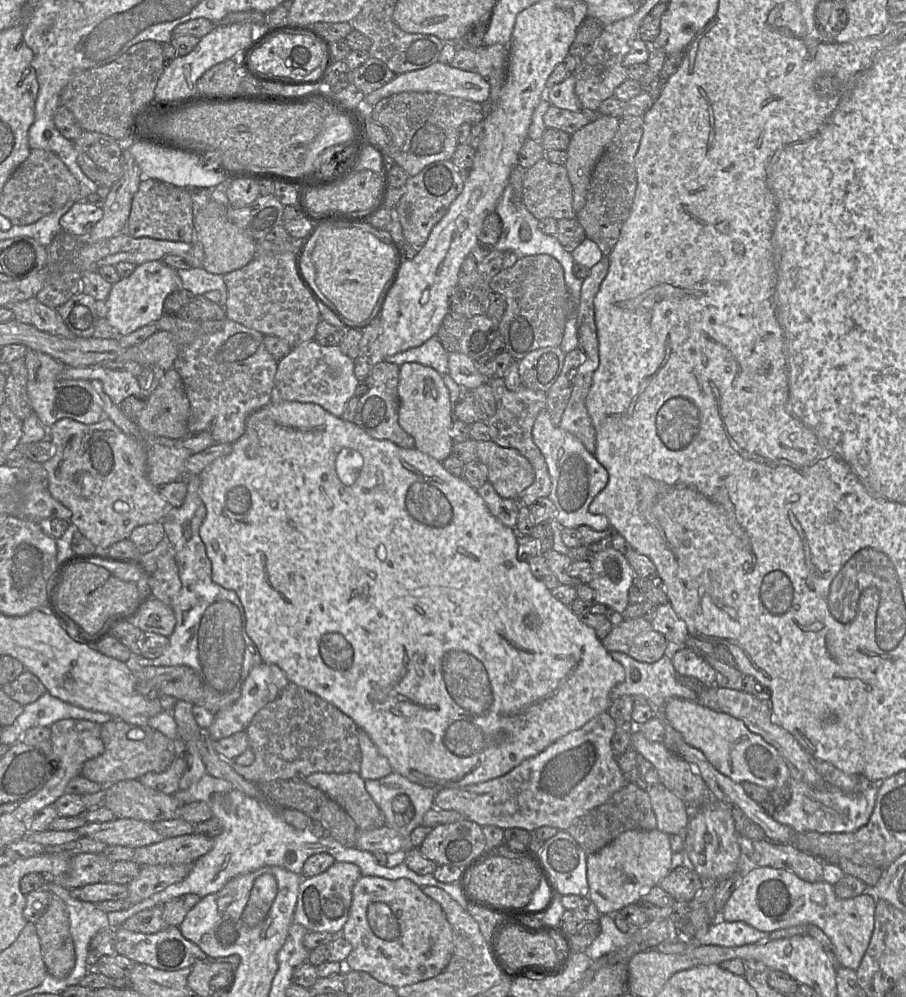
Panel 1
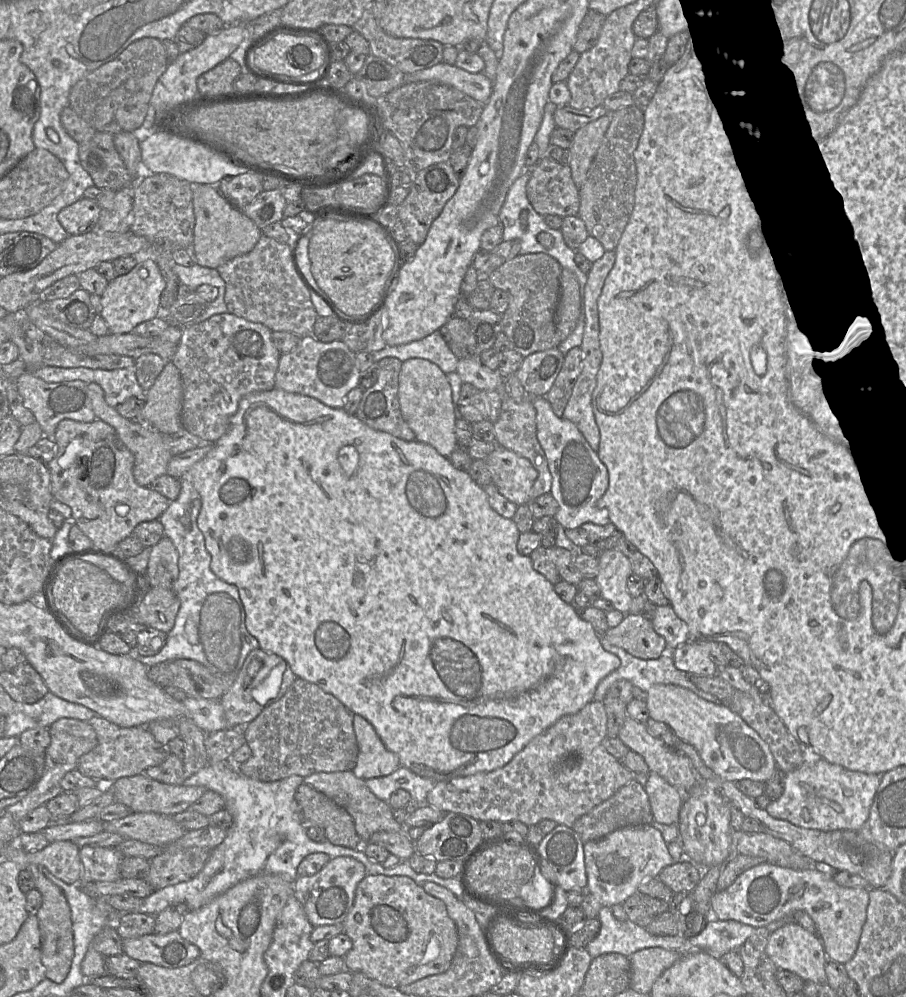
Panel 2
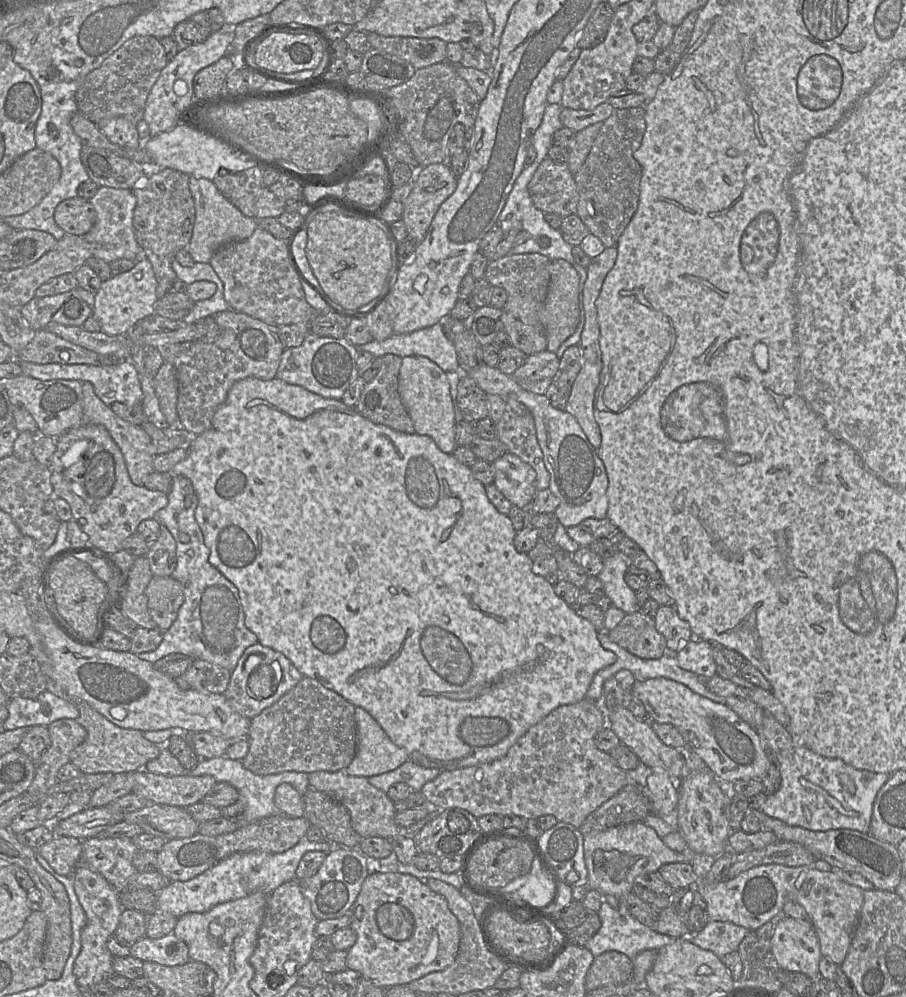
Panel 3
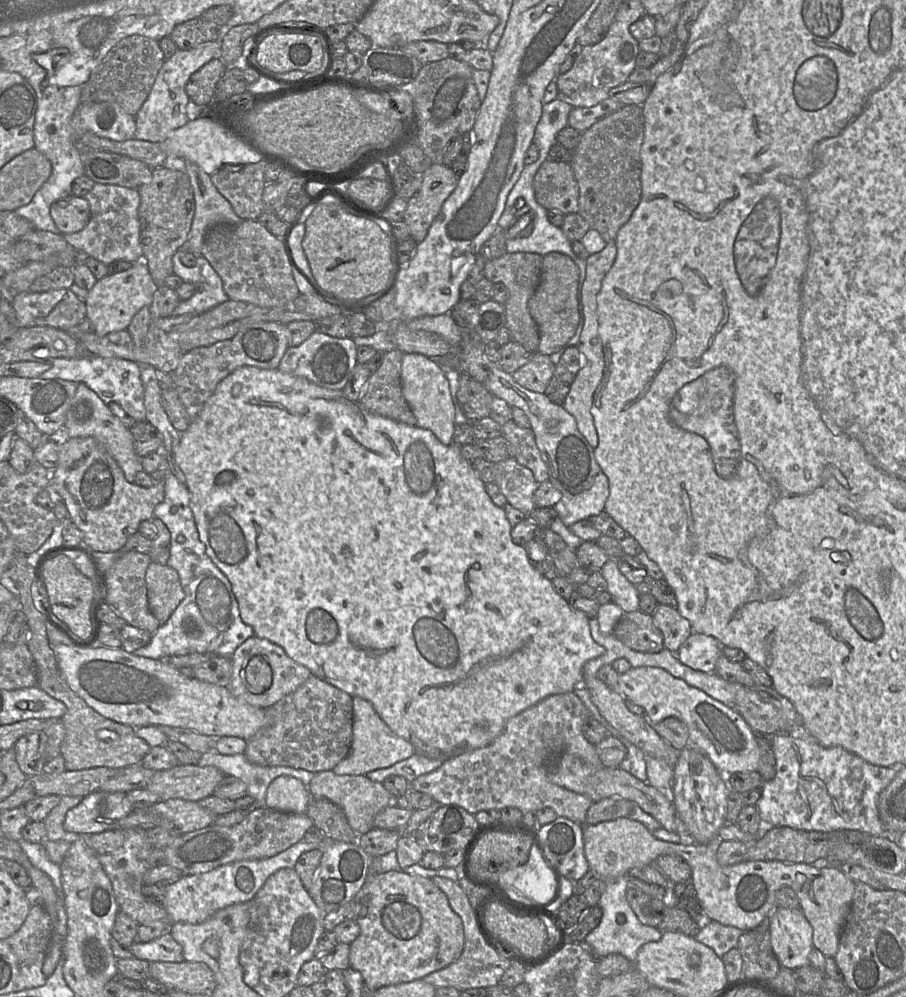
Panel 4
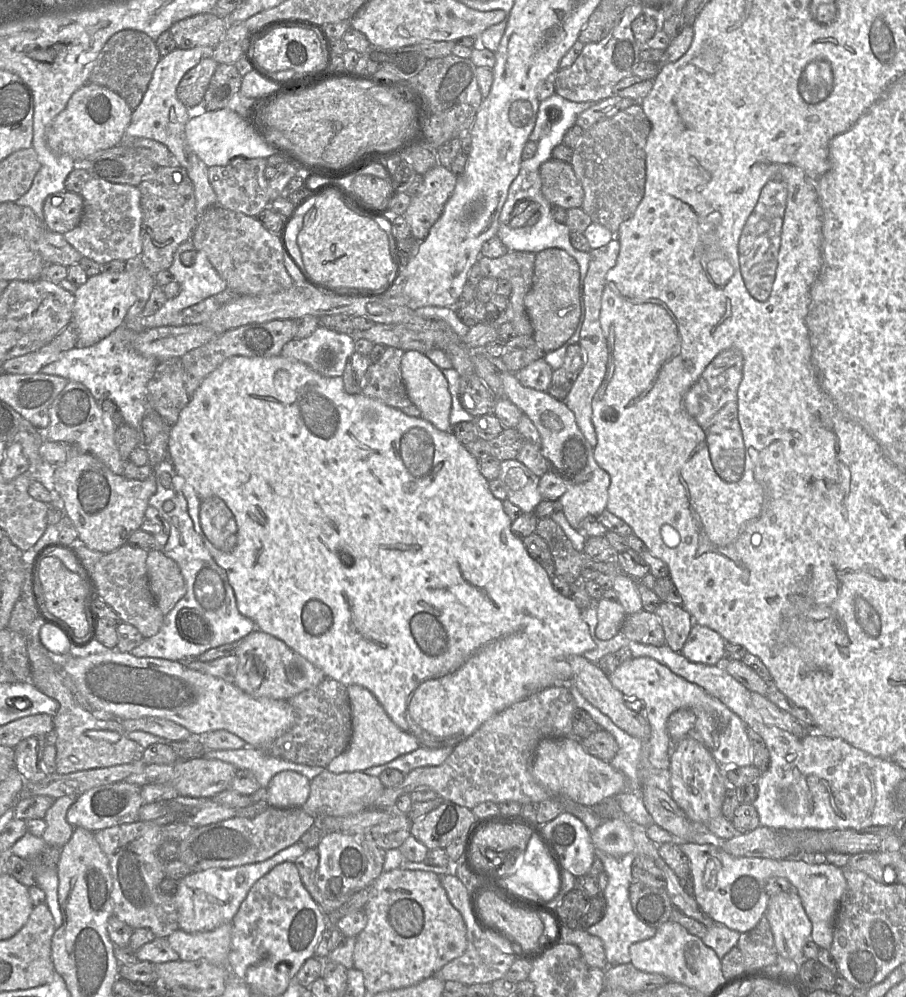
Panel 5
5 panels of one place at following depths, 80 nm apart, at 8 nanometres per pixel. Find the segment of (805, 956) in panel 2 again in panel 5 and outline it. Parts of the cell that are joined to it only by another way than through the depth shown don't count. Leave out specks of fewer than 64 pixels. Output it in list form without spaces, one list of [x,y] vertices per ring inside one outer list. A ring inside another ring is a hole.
[[[797,892],[771,896],[764,916],[770,924],[778,955],[794,960],[800,967],[801,962],[807,960],[803,956],[803,947],[808,940],[812,940],[812,924],[805,913]]]

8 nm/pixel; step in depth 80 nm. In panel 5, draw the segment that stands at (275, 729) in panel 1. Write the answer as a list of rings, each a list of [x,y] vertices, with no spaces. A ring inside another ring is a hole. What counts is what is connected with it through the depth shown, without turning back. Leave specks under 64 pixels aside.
[[[325,678],[316,687],[289,698],[287,702],[294,713],[292,726],[261,749],[277,758],[326,769],[334,758],[347,749],[352,736],[351,706],[346,686]]]

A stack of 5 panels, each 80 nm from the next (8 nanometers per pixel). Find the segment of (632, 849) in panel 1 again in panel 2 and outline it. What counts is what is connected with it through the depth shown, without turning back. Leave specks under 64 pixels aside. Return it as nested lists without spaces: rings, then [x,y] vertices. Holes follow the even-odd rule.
[[[652,825],[628,826],[583,845],[587,891],[595,895],[602,906],[622,904],[646,879],[658,877],[667,866],[676,863],[671,857],[661,833]]]

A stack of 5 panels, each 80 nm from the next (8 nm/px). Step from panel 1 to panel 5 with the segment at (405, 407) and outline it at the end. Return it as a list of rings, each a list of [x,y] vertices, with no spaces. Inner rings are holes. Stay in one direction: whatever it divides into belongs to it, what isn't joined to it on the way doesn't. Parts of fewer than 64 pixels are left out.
[[[409,350],[403,354],[401,373],[408,397],[420,410],[420,417],[430,422],[440,431],[450,431],[451,395],[448,389],[448,381],[441,369],[425,354],[415,350]]]

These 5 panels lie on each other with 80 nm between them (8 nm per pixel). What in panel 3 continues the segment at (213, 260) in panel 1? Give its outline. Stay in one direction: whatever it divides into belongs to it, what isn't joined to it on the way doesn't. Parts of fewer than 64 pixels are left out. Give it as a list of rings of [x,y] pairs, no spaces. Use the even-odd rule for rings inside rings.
[[[190,176],[189,188],[195,205],[195,222],[187,251],[196,263],[210,263],[214,253],[223,245],[249,238],[258,227],[257,219],[243,215],[215,186],[213,181]]]

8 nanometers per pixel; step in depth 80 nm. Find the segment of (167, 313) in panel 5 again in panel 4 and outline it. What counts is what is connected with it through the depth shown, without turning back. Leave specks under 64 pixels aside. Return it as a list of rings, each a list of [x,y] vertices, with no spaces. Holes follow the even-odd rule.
[[[186,246],[180,247],[174,253],[173,273],[184,282],[195,284],[198,291],[189,299],[181,300],[171,316],[200,315],[229,299],[224,291],[222,279],[204,256],[196,256],[195,265],[192,267],[182,264],[180,258],[185,249]]]

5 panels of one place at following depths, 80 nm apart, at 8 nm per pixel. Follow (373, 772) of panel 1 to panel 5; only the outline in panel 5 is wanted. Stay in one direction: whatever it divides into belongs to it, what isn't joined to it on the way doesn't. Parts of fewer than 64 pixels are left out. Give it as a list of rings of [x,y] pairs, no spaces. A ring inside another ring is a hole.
[[[357,684],[346,688],[351,706],[352,736],[347,749],[328,764],[328,771],[335,774],[363,772],[367,768],[386,764],[420,747],[417,738],[401,730],[368,689]]]

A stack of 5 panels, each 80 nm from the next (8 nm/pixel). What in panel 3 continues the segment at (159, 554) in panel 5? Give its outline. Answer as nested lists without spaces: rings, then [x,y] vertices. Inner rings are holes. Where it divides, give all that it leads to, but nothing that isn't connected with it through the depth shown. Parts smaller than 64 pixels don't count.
[[[153,576],[147,589],[148,611],[161,631],[168,630],[184,601],[182,585],[173,577]]]

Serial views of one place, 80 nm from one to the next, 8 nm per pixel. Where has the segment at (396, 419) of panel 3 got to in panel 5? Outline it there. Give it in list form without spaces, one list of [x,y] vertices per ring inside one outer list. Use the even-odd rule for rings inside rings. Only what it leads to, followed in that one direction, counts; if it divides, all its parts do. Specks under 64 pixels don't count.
[[[387,347],[381,358],[369,366],[366,385],[361,393],[377,399],[412,417],[420,417],[420,410],[408,397],[401,373],[401,361],[405,351]]]

